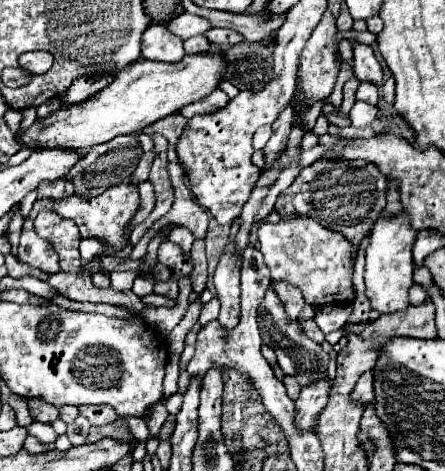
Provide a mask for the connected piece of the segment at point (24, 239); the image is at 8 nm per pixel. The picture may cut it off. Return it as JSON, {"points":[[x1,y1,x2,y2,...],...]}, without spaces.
{"points":[[30,212,28,220,24,222,22,234,20,234,20,246,18,246,18,258,34,268,40,268,44,272,58,272,58,254,56,254,49,242,41,239,34,230,34,212]]}

